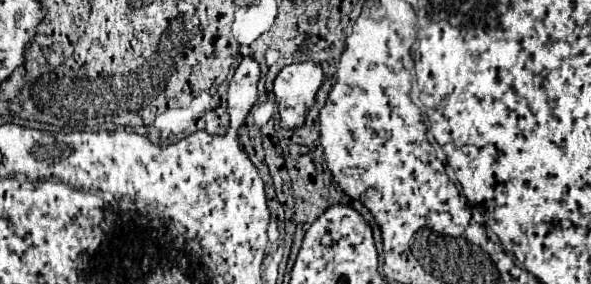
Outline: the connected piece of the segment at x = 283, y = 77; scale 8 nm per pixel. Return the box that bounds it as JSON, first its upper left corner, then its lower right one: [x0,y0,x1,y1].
[275,61,325,127]

